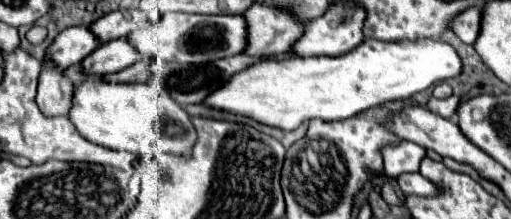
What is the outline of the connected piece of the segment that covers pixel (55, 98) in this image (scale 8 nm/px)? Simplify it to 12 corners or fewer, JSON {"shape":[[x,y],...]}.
{"shape":[[46,63],[40,73],[40,111],[66,115],[74,85]]}

